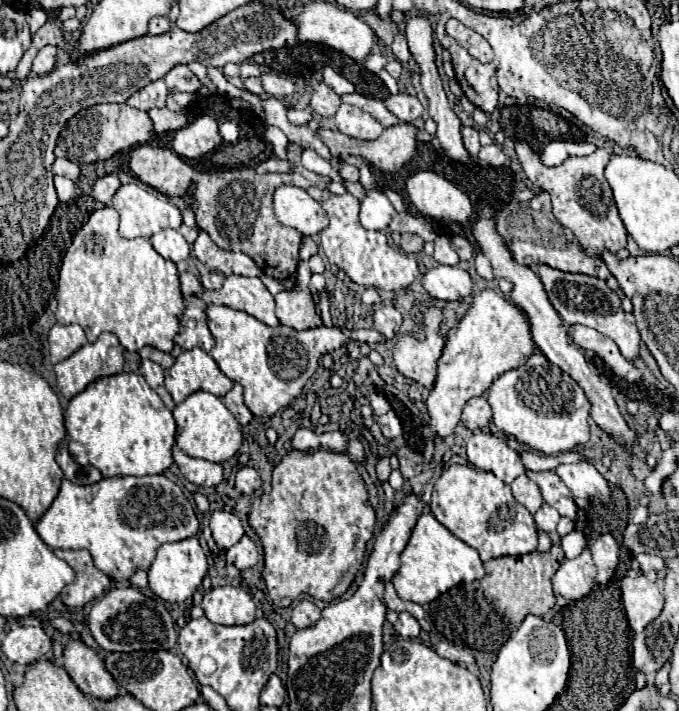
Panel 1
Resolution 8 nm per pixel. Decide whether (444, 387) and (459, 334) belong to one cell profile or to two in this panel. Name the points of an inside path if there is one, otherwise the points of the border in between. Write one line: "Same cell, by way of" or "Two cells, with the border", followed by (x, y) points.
Same cell, by way of (467, 355)

